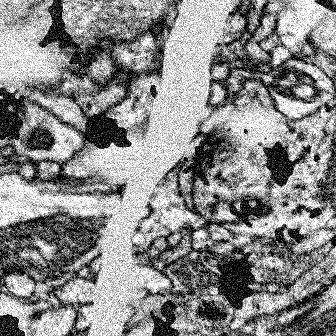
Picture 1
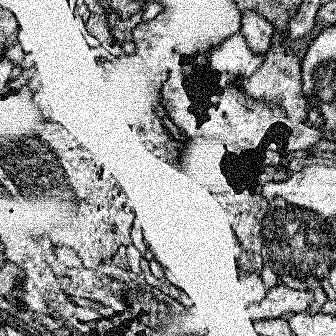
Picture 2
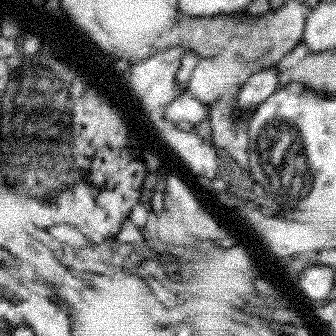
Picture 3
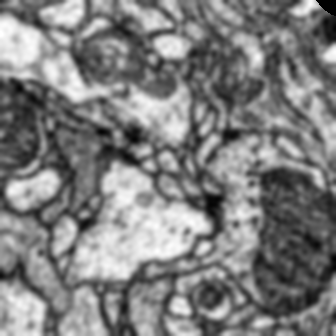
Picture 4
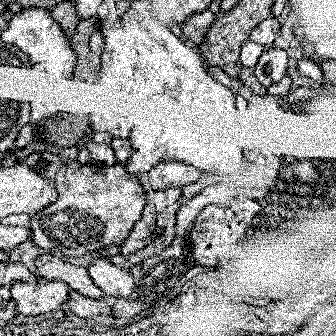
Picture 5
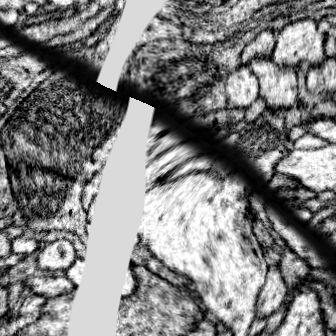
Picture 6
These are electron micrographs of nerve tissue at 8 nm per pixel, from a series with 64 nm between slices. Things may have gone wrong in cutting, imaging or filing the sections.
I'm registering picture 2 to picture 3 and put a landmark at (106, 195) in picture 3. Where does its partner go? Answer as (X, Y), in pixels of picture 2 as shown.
(110, 227)

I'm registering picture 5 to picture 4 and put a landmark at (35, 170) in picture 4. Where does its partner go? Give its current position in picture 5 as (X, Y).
(30, 58)

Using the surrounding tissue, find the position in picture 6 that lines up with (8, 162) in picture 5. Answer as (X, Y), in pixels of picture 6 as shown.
(323, 192)

